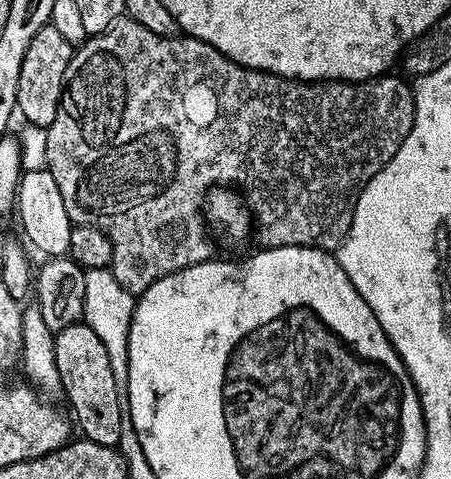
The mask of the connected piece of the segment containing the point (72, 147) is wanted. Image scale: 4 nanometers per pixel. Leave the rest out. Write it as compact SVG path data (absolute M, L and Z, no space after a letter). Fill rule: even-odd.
M120 17L110 25L103 34L87 37L81 46L77 47L68 64L66 73L66 88L62 92L62 102L58 105L56 120L45 127L48 148L46 149L45 169L50 170L52 177L64 200L64 209L75 226L88 224L100 228L108 240L112 240L112 260L109 270L129 294L142 294L156 280L168 276L172 272L180 272L189 266L201 262L209 262L215 257L214 242L206 235L207 223L204 221L204 203L211 190L218 188L237 188L244 195L244 201L250 208L252 226L258 230L258 238L263 247L272 246L315 246L317 250L327 252L337 251L342 241L348 236L350 225L354 219L354 209L360 200L360 192L396 156L400 144L412 132L414 123L414 91L411 83L405 77L370 78L366 82L336 82L323 80L307 82L301 78L285 78L279 74L270 74L266 70L253 70L241 66L224 56L212 44L199 38L179 36L156 36L156 32L144 28L144 24L136 24L136 20ZM163 130L170 134L174 141L174 182L158 182L158 142L154 138L142 138L145 134L154 134Z

